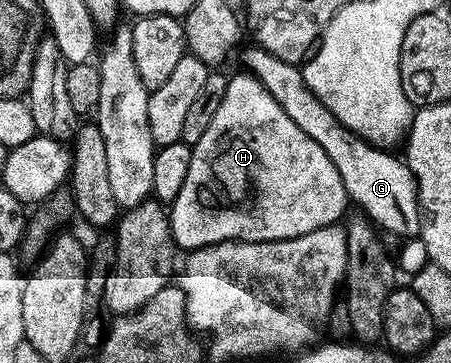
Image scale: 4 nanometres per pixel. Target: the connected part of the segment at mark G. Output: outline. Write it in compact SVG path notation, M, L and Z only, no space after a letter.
M257 47L251 49L243 48L242 61L247 70L265 87L268 95L272 95L272 99L276 99L276 103L280 103L280 107L284 107L286 114L290 119L312 139L316 141L324 149L324 152L332 159L333 166L340 173L340 178L343 179L344 187L347 188L349 200L354 205L358 204L363 209L365 216L379 230L387 229L390 233L395 233L399 239L414 239L422 232L422 207L418 203L418 184L412 175L412 171L406 166L405 160L401 156L393 157L393 152L387 151L382 147L369 145L363 141L361 137L355 136L354 133L349 133L348 130L334 118L332 113L324 107L324 103L320 103L304 82L302 82L302 71L298 65L289 65L284 63L282 59L276 59L274 55L268 51Z

